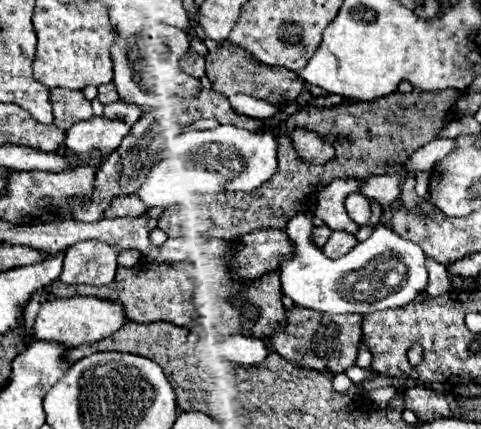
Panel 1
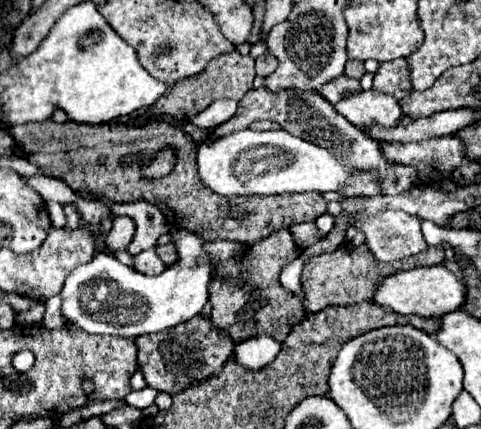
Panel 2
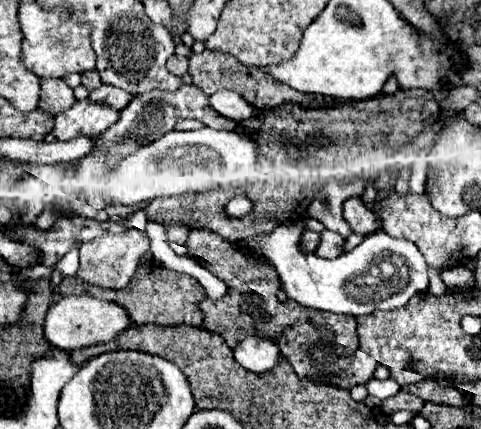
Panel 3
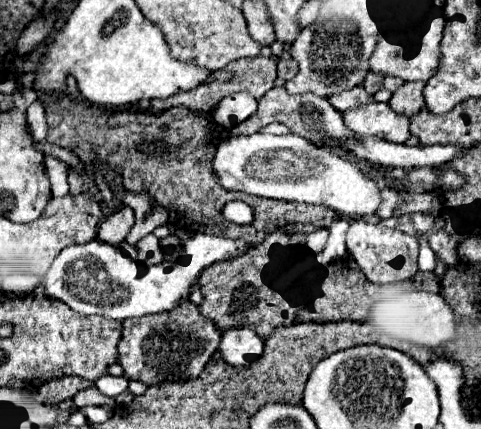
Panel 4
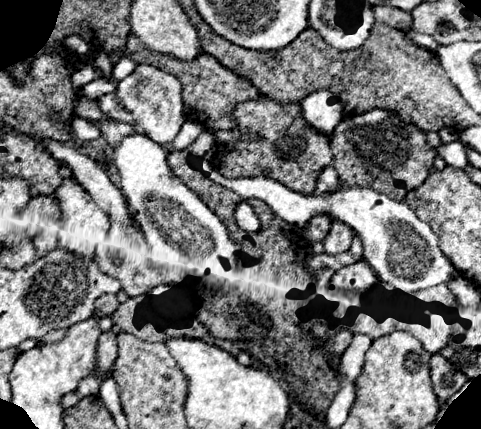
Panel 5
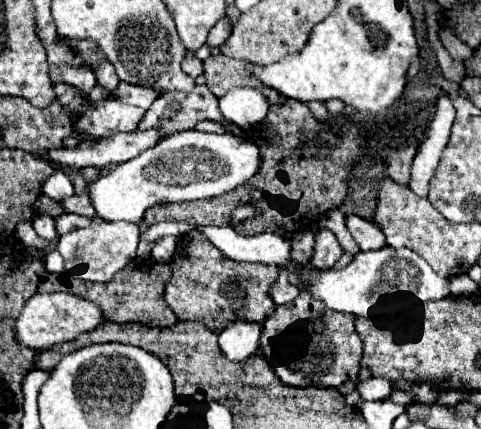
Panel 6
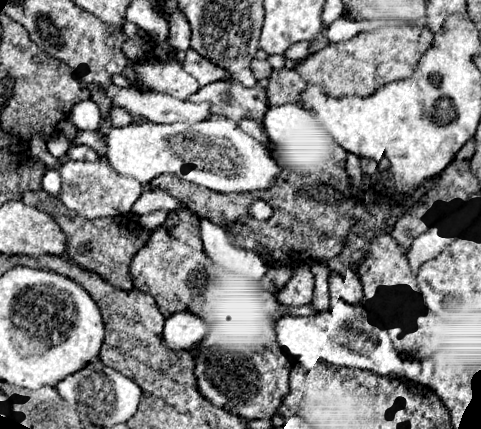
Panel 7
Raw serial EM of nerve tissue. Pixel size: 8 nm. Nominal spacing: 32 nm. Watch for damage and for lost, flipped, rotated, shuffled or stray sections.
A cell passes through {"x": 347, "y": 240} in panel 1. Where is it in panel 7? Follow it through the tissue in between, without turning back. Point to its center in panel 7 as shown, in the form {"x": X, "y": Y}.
{"x": 299, "y": 291}

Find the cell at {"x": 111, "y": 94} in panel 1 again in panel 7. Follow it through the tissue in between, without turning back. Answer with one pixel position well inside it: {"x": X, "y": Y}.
{"x": 179, "y": 36}

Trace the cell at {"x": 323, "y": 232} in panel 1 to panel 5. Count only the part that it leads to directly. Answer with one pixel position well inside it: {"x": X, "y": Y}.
{"x": 318, "y": 228}

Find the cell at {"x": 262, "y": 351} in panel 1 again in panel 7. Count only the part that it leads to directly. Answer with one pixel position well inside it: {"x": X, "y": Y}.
{"x": 181, "y": 331}

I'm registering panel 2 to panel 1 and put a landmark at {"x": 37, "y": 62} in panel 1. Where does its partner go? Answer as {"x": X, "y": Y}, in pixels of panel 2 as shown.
{"x": 420, "y": 30}

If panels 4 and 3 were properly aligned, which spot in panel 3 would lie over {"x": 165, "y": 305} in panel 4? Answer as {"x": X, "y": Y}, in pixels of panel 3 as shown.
{"x": 311, "y": 300}

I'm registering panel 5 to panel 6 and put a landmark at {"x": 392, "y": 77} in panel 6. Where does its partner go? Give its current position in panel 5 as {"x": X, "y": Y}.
{"x": 273, "y": 414}

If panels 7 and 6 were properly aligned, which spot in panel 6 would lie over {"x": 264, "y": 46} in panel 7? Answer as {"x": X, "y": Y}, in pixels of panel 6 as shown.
{"x": 185, "y": 46}

